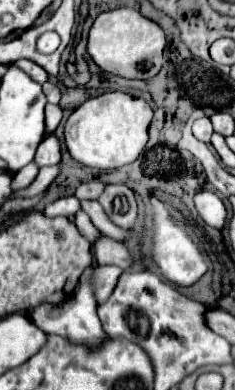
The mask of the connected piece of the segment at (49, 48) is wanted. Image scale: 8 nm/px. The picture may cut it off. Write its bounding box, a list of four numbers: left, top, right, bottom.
[36,33,60,53]

